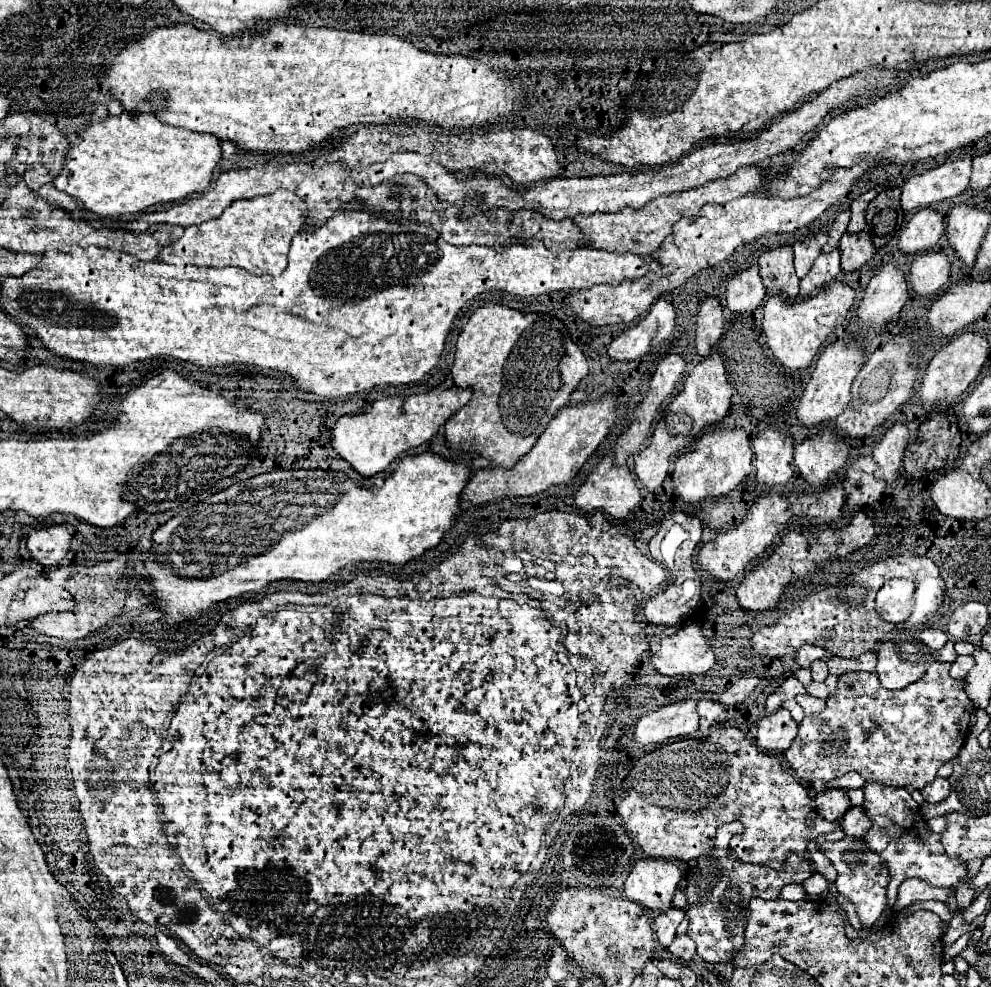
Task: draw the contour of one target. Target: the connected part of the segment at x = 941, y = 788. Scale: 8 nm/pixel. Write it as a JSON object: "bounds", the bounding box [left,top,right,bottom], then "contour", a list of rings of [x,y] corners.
{"bounds":[920,777,950,803],"contour":[[[938,777],[938,779],[934,779],[934,783],[930,783],[928,787],[924,787],[920,793],[922,793],[924,801],[928,801],[928,803],[940,803],[942,799],[948,797],[950,783],[946,779]]]}

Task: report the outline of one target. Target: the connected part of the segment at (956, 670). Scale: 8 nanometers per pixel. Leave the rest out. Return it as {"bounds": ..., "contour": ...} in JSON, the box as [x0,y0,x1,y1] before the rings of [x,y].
{"bounds":[950,657,974,679],"contour":[[[958,657],[954,663],[952,663],[952,667],[950,667],[950,675],[952,675],[952,679],[964,679],[966,677],[966,673],[972,669],[972,665],[974,665],[974,657]]]}

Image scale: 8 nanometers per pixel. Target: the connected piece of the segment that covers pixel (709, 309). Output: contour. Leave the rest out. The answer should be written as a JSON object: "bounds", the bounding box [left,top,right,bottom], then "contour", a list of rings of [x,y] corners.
{"bounds":[696,297,724,357],"contour":[[[708,297],[698,313],[696,321],[696,349],[698,355],[706,357],[724,333],[724,311],[718,297]]]}

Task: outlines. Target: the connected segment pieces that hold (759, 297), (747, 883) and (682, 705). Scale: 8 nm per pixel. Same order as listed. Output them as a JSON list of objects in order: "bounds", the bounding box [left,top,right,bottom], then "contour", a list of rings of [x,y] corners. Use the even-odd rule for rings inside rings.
[{"bounds":[726,265,766,313],"contour":[[[752,265],[744,269],[742,273],[734,275],[728,281],[726,291],[726,303],[730,311],[736,313],[748,313],[762,305],[766,299],[766,287],[762,285],[762,279],[758,275],[758,265]]]},{"bounds":[686,821,812,963],"contour":[[[739,821],[720,825],[716,831],[714,849],[696,859],[696,867],[686,881],[686,915],[690,921],[688,937],[696,943],[698,957],[708,963],[728,963],[732,961],[732,955],[744,947],[744,929],[748,925],[750,899],[780,899],[782,887],[790,883],[804,883],[808,877],[812,877],[812,865],[796,854],[787,857],[782,869],[740,861],[729,842],[732,836],[743,831],[744,826]],[[724,901],[732,907],[724,907]]]},{"bounds":[634,701,698,747],"contour":[[[674,701],[638,719],[634,741],[642,747],[666,745],[670,739],[688,737],[698,731],[696,701]]]}]

